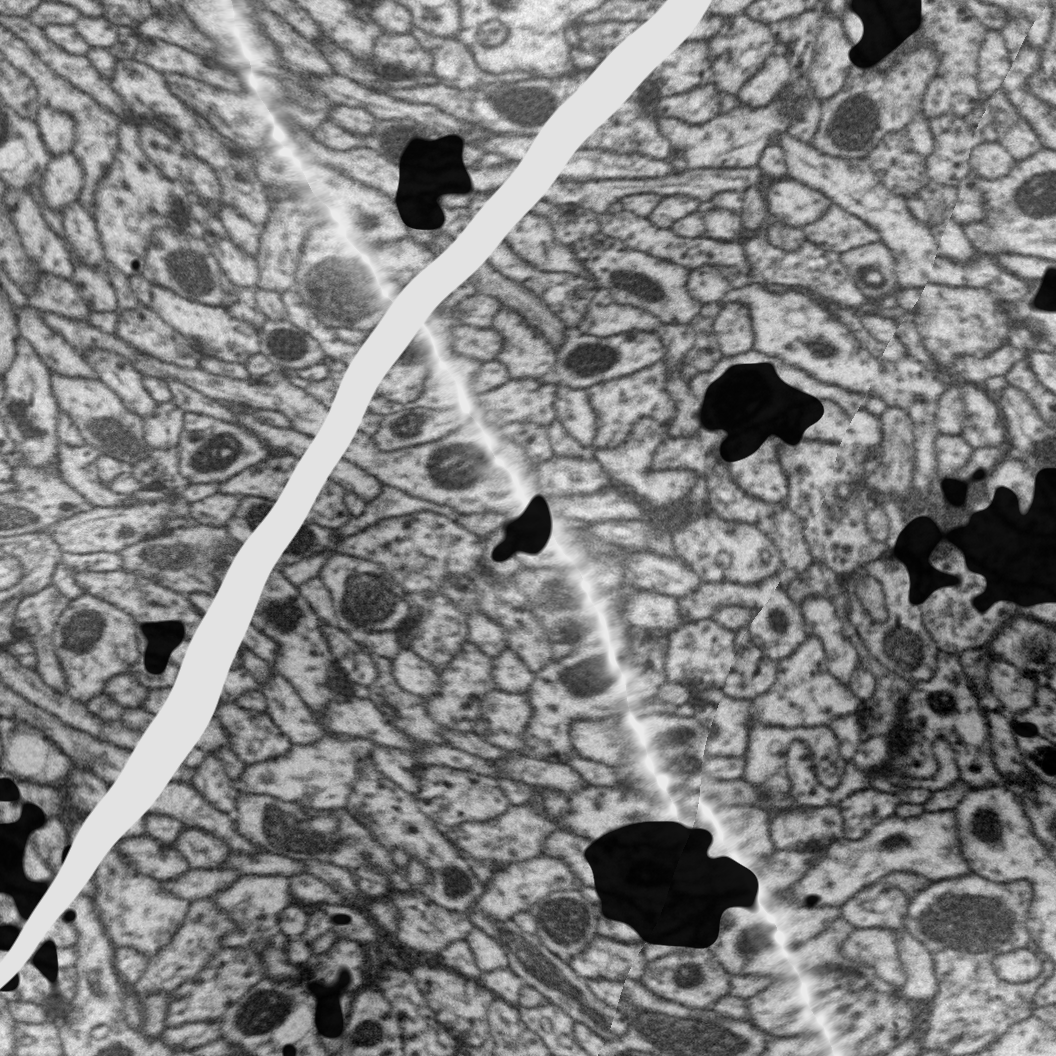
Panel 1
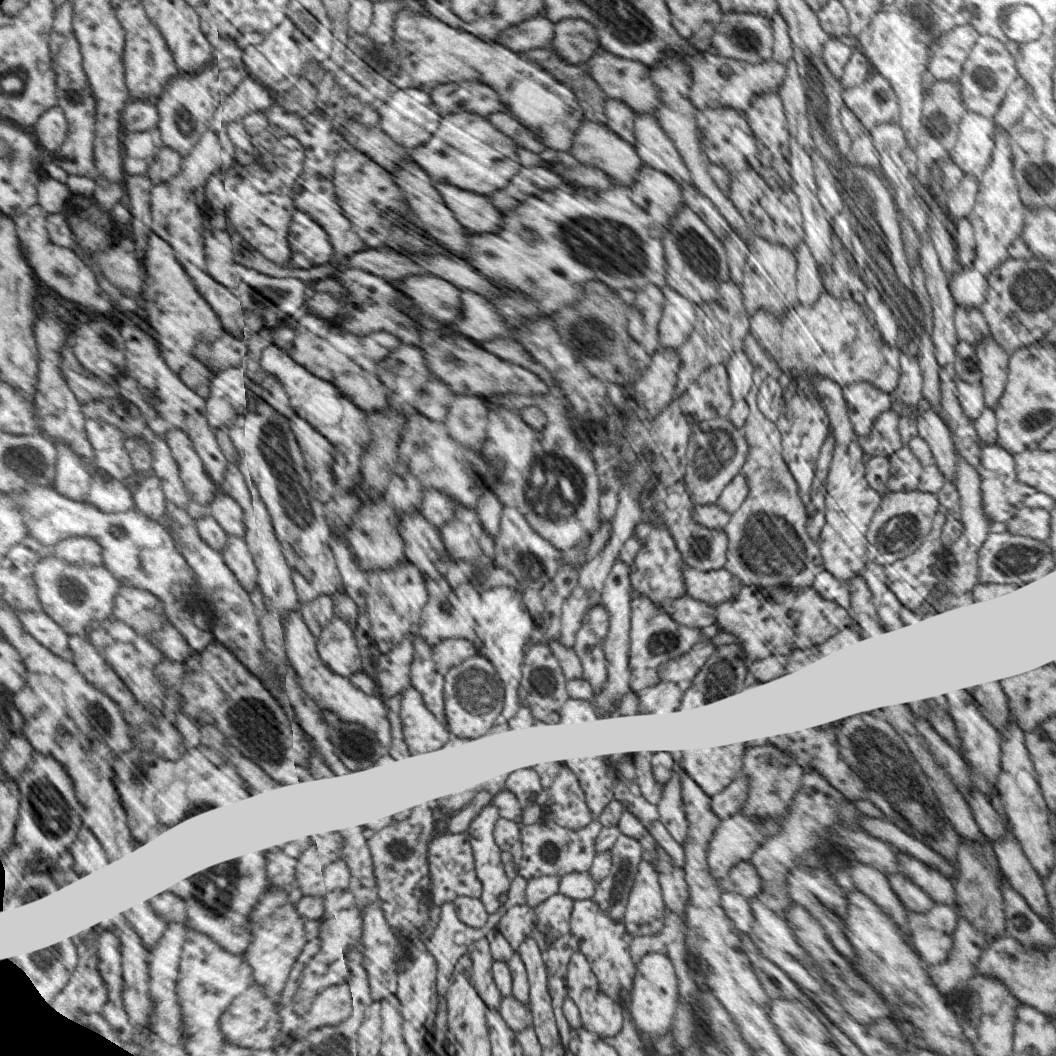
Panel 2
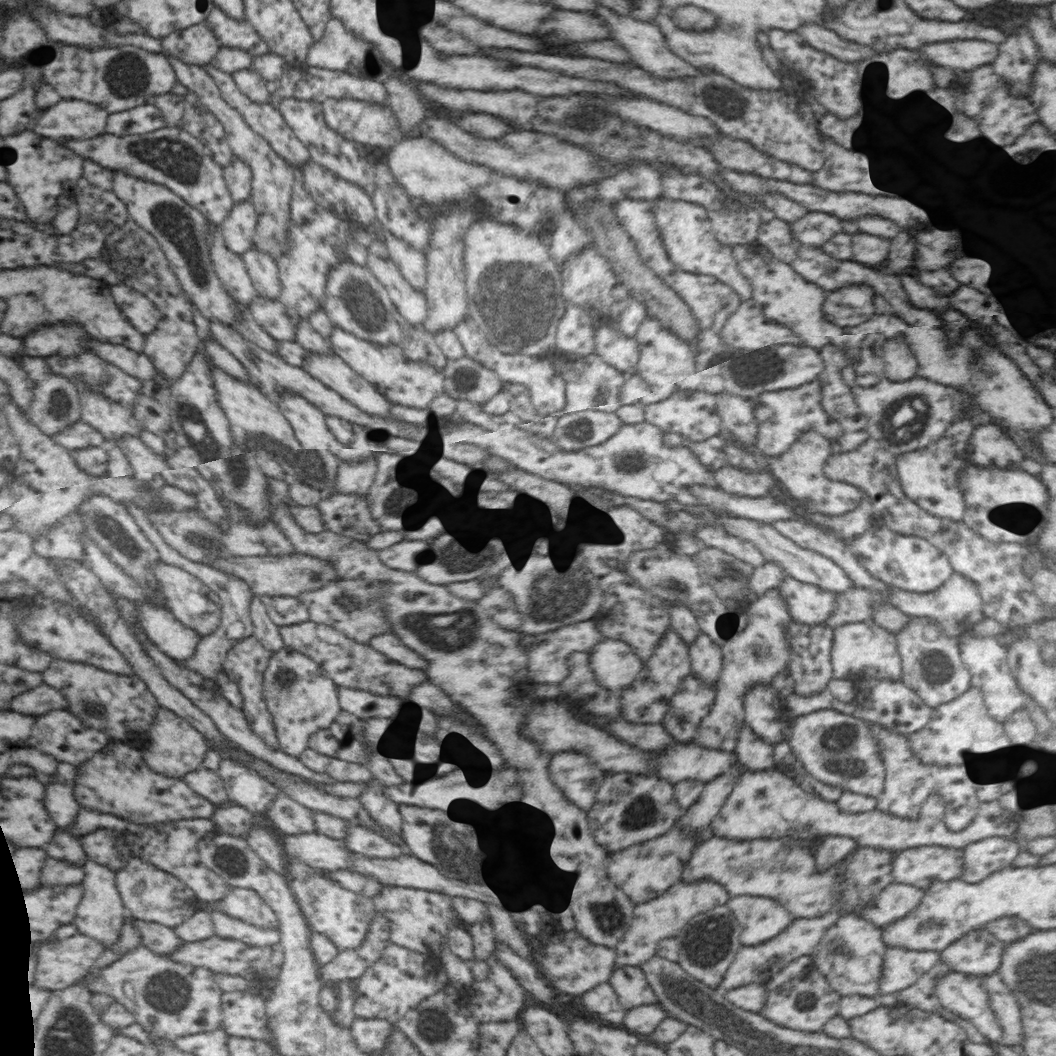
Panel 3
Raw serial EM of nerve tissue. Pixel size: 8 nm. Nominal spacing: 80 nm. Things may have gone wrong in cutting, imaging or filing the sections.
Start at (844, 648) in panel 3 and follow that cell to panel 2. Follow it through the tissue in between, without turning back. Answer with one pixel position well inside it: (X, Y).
(468, 153)

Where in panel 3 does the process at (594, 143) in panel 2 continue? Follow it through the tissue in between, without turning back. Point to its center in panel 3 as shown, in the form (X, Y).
(764, 710)

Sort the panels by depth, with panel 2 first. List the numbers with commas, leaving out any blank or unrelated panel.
2, 1, 3

